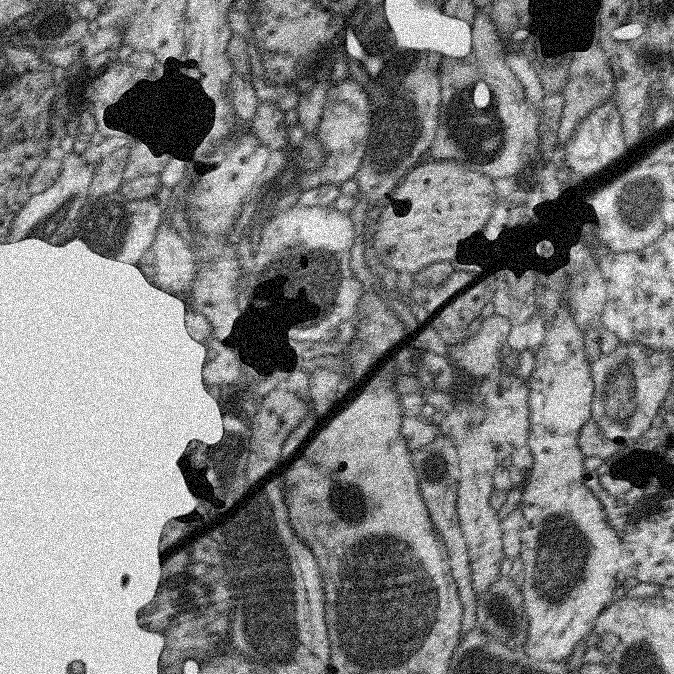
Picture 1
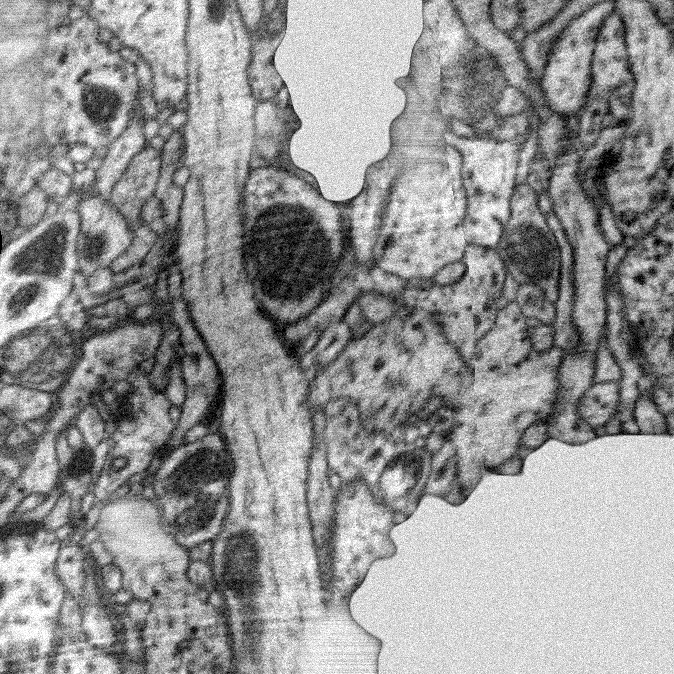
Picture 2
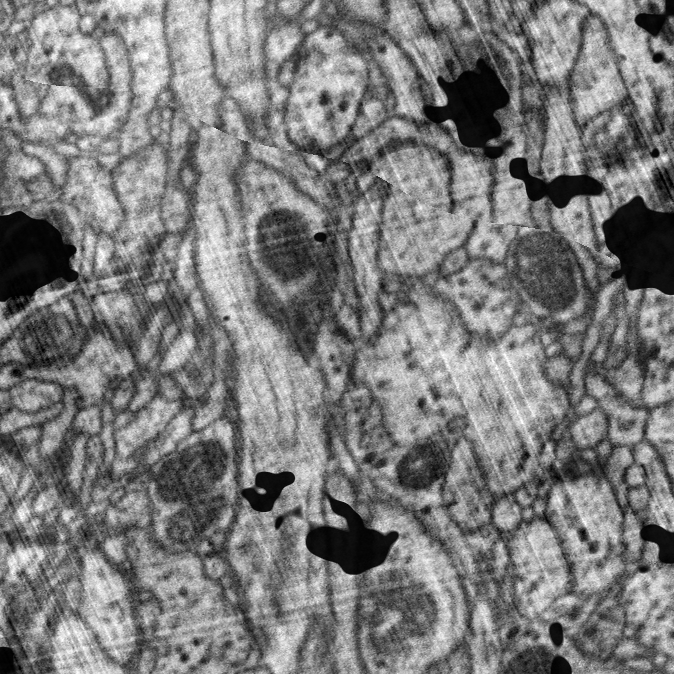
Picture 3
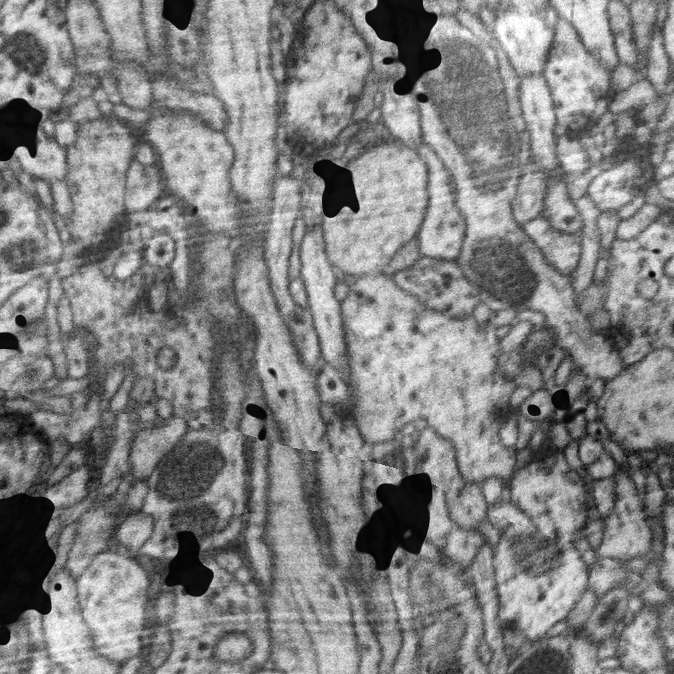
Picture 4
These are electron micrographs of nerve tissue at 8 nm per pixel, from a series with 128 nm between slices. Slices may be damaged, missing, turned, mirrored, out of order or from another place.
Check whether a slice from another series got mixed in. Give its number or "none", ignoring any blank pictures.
none

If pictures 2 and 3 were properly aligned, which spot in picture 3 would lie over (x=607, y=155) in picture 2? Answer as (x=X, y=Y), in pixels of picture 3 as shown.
(x=601, y=158)

